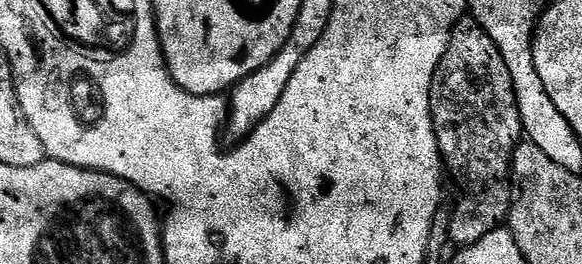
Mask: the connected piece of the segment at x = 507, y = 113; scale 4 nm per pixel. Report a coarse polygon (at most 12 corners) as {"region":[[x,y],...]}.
{"region":[[463,16],[430,115],[462,195],[450,238],[503,229],[524,141],[500,48]]}

